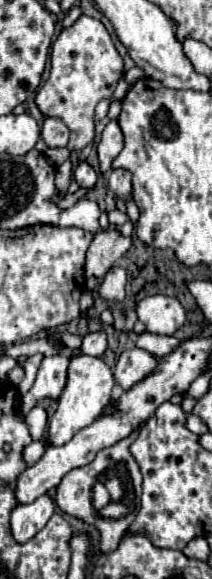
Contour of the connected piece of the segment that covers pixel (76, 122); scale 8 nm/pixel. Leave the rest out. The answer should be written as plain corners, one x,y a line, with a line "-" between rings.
80,16
74,26
64,28
60,32
56,42
52,44
50,62
50,76
36,94
36,104
42,112
48,112
50,116
58,116
64,120
64,124
70,128
68,150
78,152
94,142
94,108
100,100
112,96
125,72
124,62
118,50
114,48
114,42
104,24
90,16

